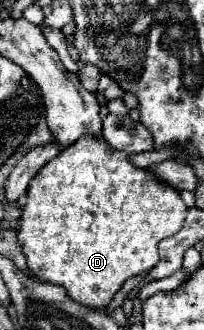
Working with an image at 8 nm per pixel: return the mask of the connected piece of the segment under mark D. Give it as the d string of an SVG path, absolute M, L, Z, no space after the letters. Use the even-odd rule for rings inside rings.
M83 135L49 161L29 183L17 237L33 277L61 285L73 301L99 309L109 305L129 277L157 265L157 243L183 227L185 213L187 205L175 187L159 181L149 169L135 167L125 151L111 149L101 137Z

